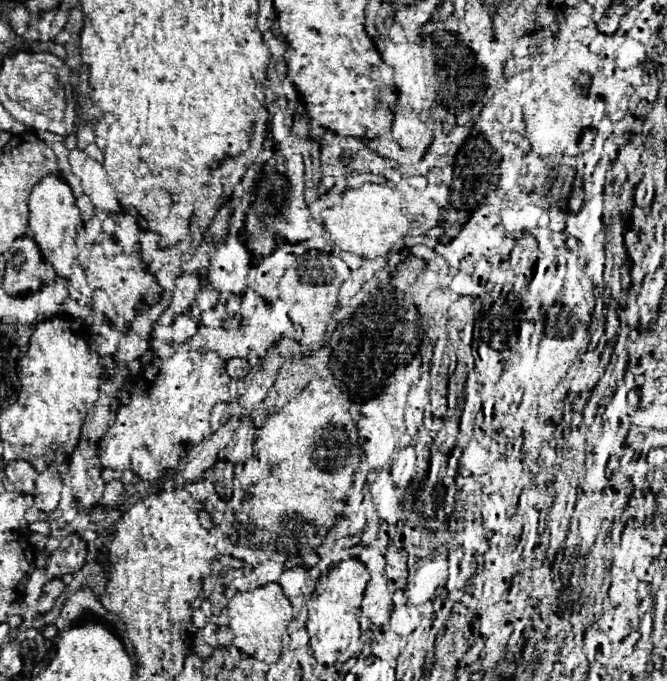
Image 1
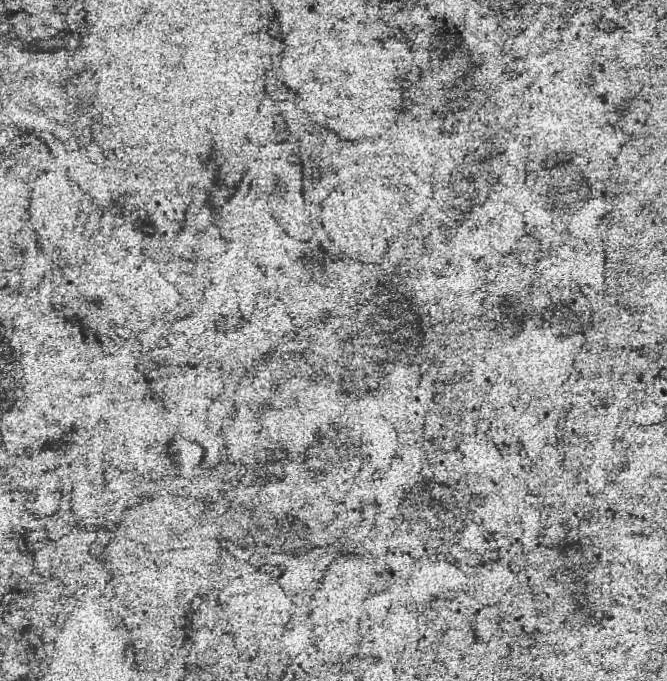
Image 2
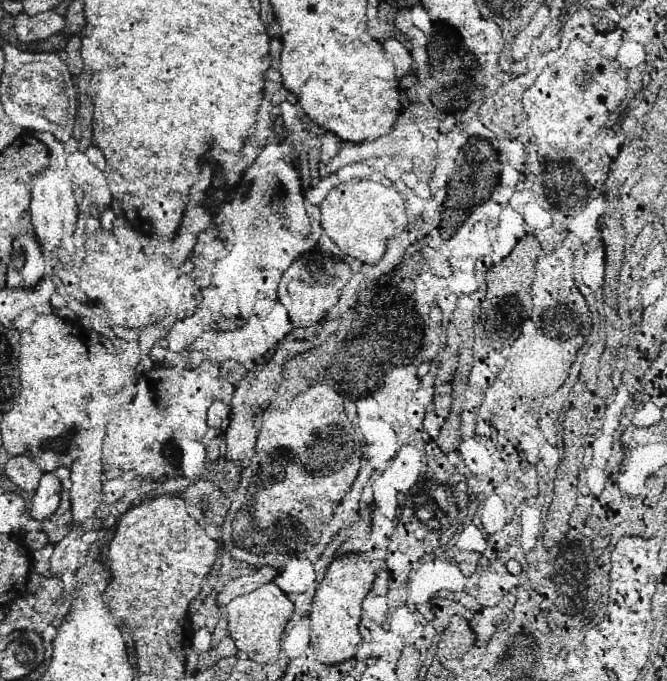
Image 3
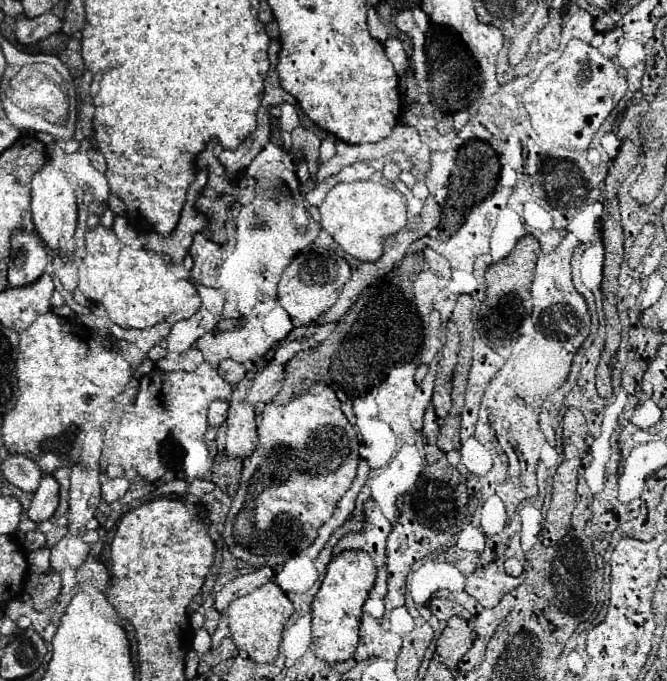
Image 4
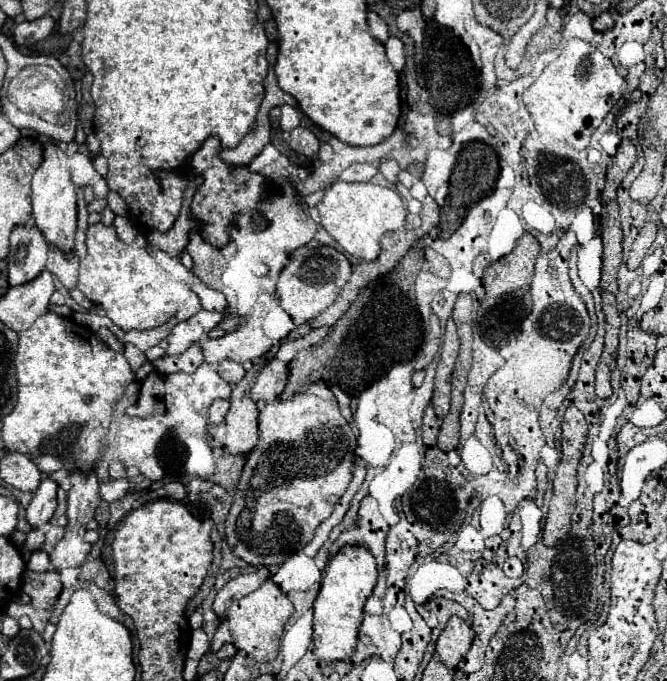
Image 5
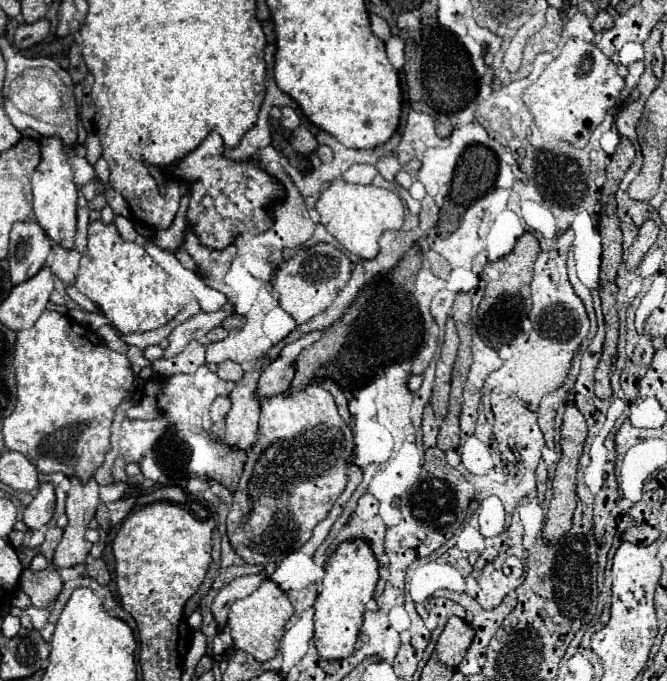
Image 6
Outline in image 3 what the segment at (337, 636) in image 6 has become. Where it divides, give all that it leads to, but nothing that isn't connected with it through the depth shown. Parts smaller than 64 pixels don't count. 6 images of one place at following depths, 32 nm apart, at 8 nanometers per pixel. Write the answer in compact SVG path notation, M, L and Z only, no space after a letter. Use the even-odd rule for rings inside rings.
M342 554L334 558L328 566L328 572L314 594L312 610L310 610L310 636L316 658L320 662L346 662L354 656L360 636L360 616L362 616L362 602L366 600L376 572L372 562L364 554Z

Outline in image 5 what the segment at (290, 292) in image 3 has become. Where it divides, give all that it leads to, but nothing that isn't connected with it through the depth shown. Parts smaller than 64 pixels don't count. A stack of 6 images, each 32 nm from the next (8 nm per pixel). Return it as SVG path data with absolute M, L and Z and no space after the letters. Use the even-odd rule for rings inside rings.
M314 246L292 256L278 274L276 294L280 306L294 318L296 324L312 320L316 314L324 312L336 300L336 294L350 278L350 268L350 260L332 246Z

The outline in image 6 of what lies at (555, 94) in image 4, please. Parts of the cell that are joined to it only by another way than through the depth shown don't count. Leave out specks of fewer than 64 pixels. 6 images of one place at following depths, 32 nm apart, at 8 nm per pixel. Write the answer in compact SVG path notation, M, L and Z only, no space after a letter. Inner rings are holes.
M570 38L560 56L554 58L531 85L522 92L522 99L524 97L538 128L582 148L592 130L604 120L608 108L616 104L624 78L618 76L616 64L592 42Z

